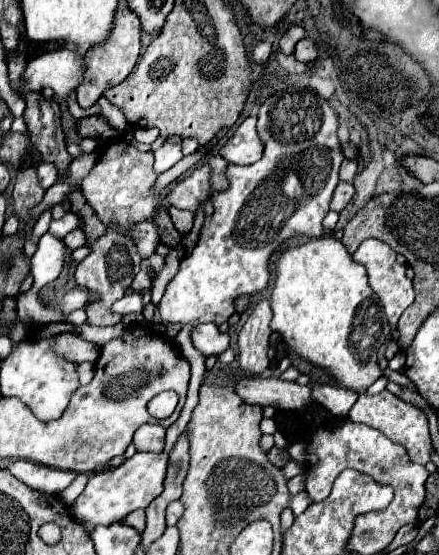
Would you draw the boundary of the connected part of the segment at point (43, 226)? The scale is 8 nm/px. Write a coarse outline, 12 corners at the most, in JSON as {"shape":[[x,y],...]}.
{"shape":[[51,209],[41,214],[37,220],[31,242],[39,242],[39,238],[49,230]]}

